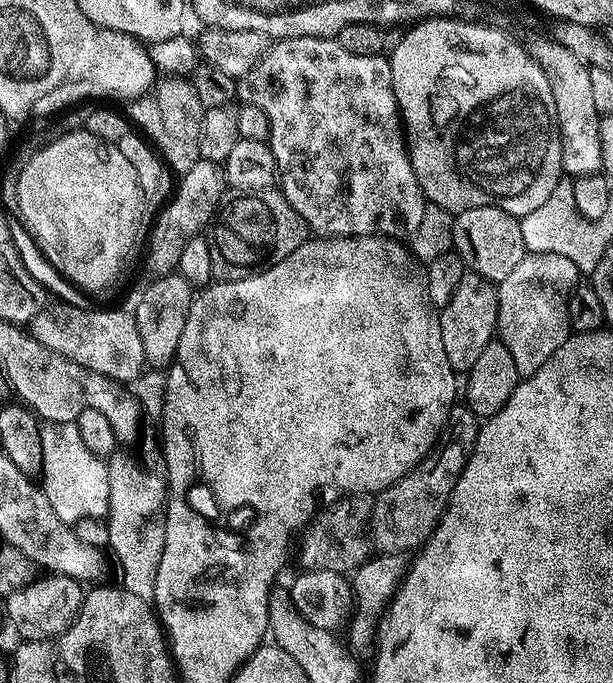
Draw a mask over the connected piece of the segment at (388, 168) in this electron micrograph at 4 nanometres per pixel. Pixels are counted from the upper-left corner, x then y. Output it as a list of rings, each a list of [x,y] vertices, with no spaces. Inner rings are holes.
[[[285,36],[277,39],[276,44],[265,51],[264,57],[254,66],[247,76],[247,99],[254,106],[266,112],[269,118],[269,136],[266,143],[272,147],[278,171],[278,188],[283,192],[286,202],[298,210],[298,214],[308,223],[309,229],[317,237],[326,236],[387,236],[401,242],[416,235],[422,214],[426,207],[424,191],[420,189],[414,166],[408,157],[408,145],[400,119],[400,109],[396,106],[394,86],[392,85],[392,62],[387,55],[350,54],[342,50],[340,43],[327,36]]]

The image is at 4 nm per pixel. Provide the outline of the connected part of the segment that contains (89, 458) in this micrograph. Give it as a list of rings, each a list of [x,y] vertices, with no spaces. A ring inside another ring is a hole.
[[[75,422],[41,423],[42,487],[54,514],[65,522],[75,522],[86,516],[107,517],[110,502],[110,484],[107,481],[107,463],[90,454],[82,443]]]

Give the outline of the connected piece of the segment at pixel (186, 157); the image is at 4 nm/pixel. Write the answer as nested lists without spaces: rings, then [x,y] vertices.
[[[165,75],[157,79],[147,96],[140,96],[139,99],[131,101],[127,108],[128,120],[147,137],[173,173],[188,172],[190,166],[200,161],[200,139],[206,109],[202,106],[198,90],[194,90],[191,79]]]

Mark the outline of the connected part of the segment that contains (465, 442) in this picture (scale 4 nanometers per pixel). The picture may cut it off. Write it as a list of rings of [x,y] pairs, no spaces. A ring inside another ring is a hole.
[[[453,406],[448,411],[440,439],[427,458],[375,497],[372,520],[370,516],[370,540],[377,553],[408,554],[411,548],[419,549],[432,536],[432,531],[438,526],[450,502],[450,494],[474,450],[474,442],[479,433],[478,418],[467,406]]]

